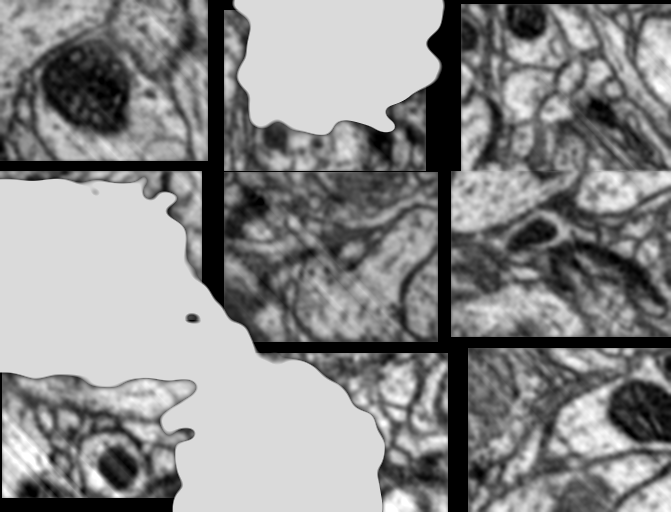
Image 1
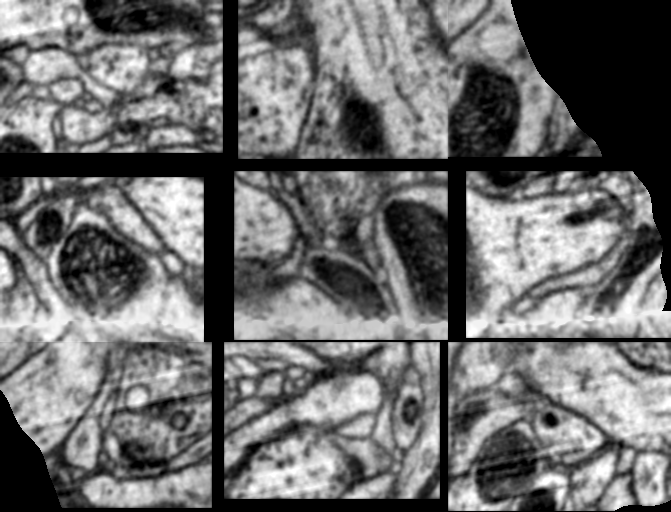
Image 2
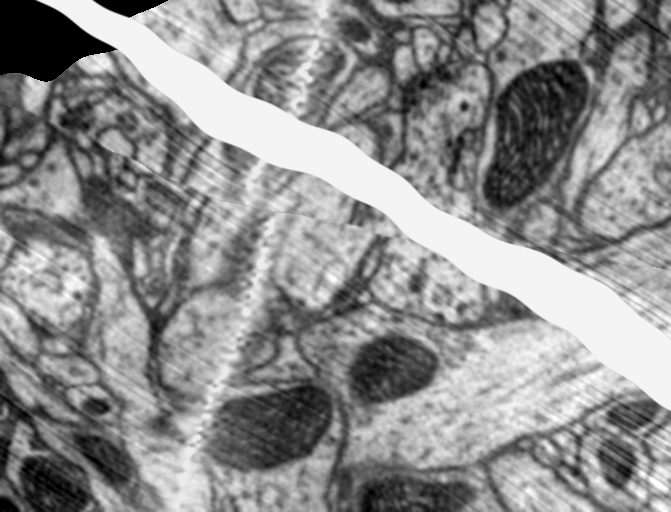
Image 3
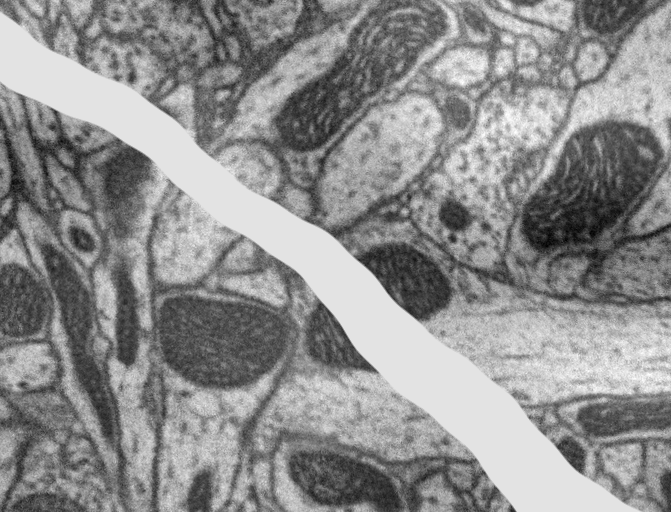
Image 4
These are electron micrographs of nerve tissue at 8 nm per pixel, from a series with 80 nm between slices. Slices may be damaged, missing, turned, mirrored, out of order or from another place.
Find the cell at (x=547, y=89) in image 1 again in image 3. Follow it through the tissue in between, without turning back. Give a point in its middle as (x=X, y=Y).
(x=425, y=44)

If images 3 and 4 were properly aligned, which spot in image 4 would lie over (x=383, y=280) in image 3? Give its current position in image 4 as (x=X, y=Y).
(x=424, y=204)

